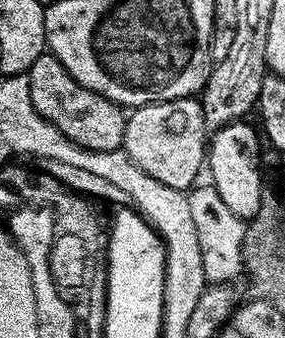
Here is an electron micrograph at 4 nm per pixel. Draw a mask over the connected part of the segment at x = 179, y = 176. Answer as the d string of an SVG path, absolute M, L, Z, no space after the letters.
M195 97L140 105L125 123L122 150L141 171L168 187L190 190L200 180L199 172L204 172L208 149L209 130L204 123L203 104Z

